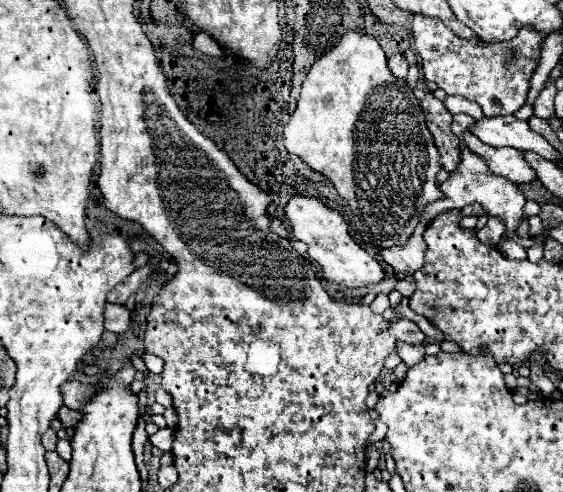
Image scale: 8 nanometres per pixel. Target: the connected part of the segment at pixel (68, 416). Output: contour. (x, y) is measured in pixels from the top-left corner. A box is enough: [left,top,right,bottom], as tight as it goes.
[58,405,82,427]

